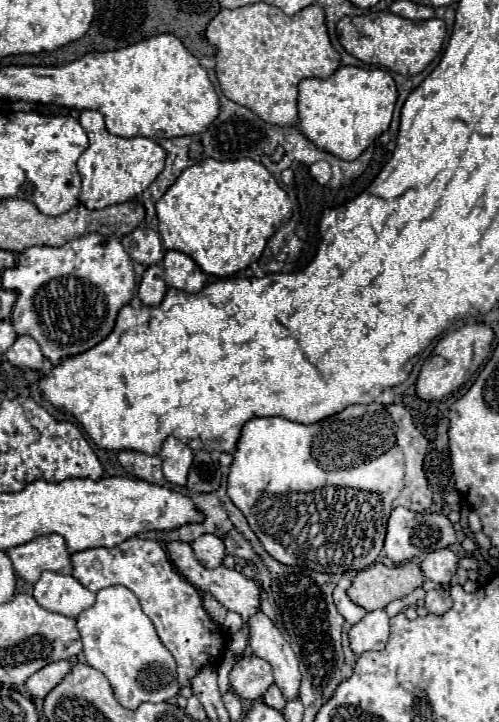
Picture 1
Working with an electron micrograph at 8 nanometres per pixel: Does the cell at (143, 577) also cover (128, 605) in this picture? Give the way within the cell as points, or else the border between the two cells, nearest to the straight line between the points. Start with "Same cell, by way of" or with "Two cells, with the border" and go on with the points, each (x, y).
Two cells, with the border (96, 593), (112, 586), (125, 586), (128, 590), (131, 590), (138, 597), (144, 614), (154, 624), (162, 644), (174, 657), (176, 669)

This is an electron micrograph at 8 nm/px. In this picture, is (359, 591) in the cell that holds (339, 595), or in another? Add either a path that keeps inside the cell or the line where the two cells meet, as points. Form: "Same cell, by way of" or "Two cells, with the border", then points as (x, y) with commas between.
Two cells, with the border (347, 591), (347, 595), (350, 597), (350, 600), (352, 600), (354, 604), (357, 604), (358, 606), (365, 608), (367, 612)

